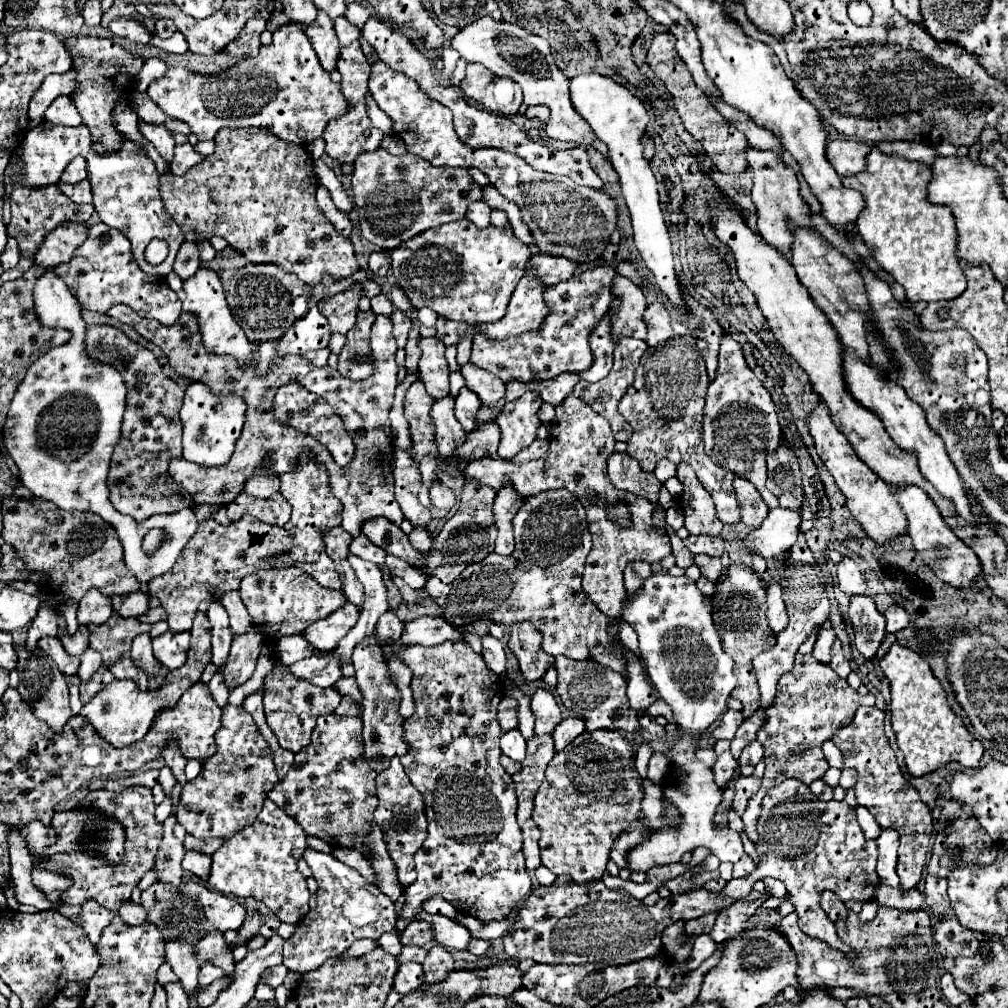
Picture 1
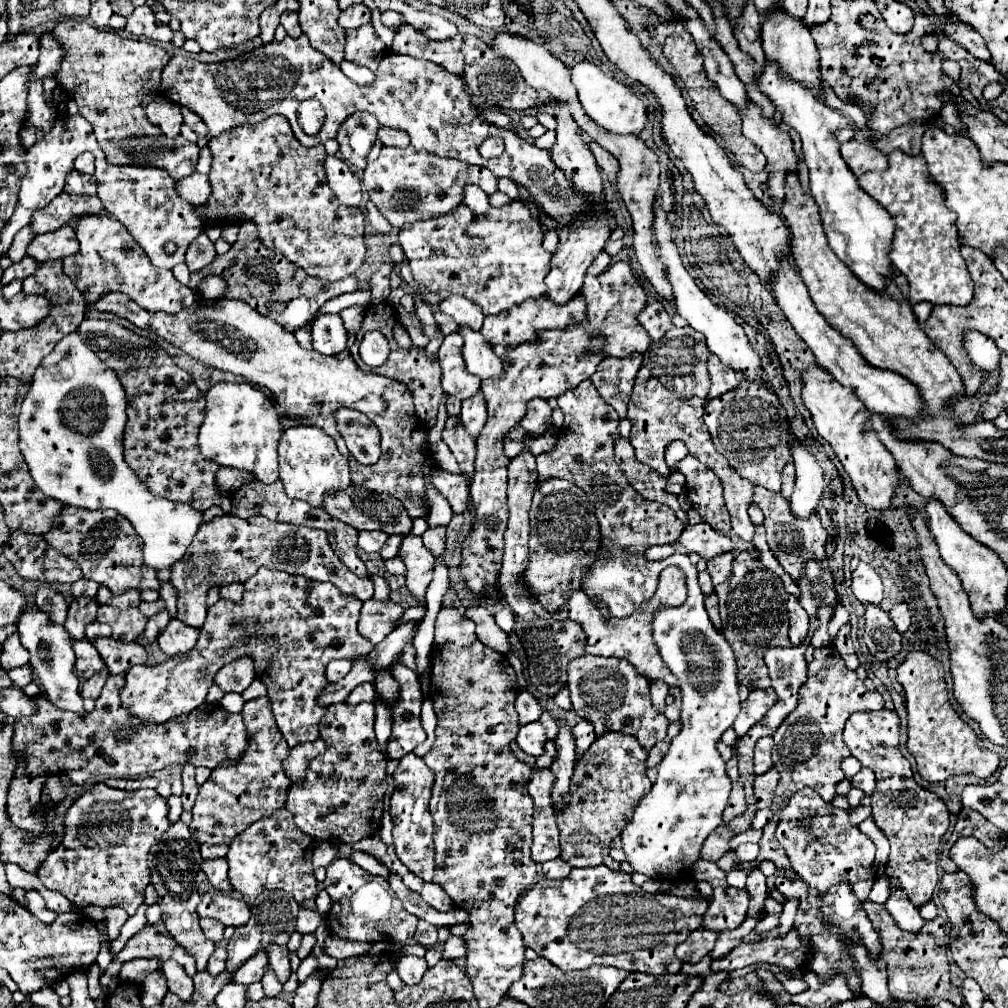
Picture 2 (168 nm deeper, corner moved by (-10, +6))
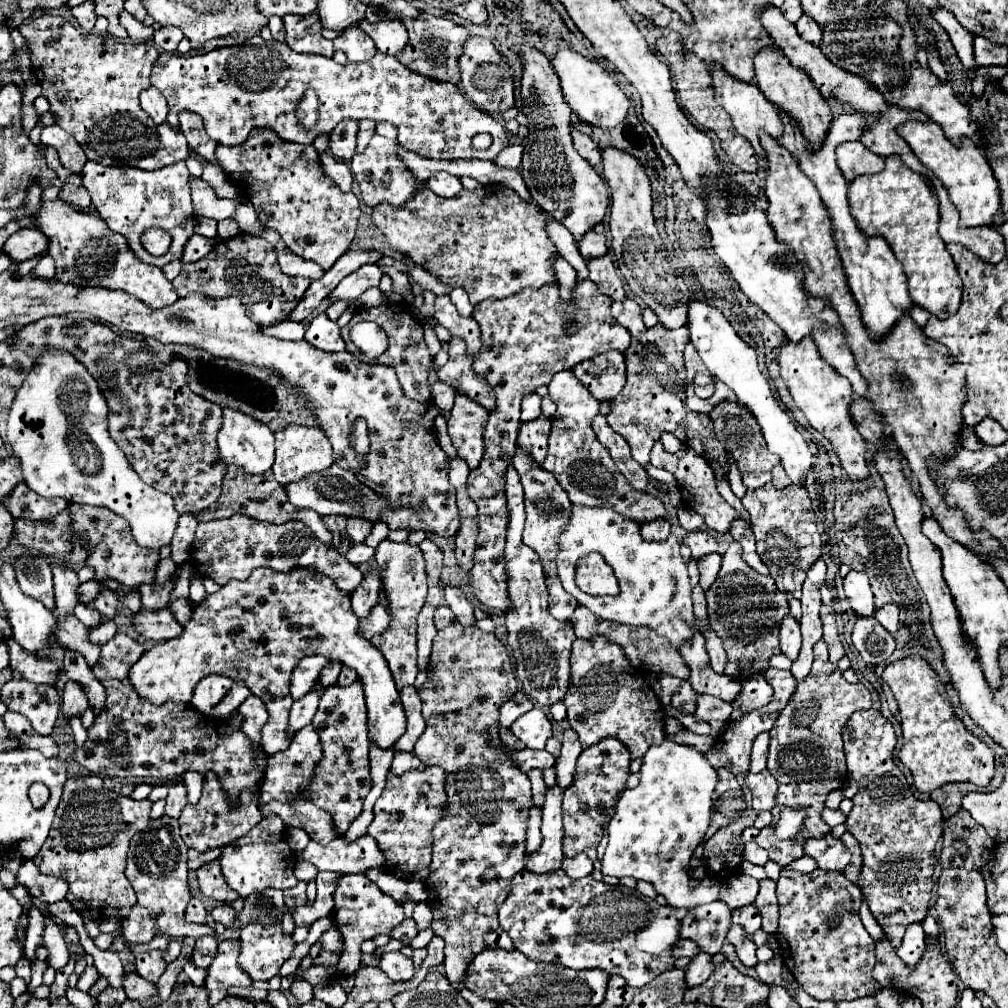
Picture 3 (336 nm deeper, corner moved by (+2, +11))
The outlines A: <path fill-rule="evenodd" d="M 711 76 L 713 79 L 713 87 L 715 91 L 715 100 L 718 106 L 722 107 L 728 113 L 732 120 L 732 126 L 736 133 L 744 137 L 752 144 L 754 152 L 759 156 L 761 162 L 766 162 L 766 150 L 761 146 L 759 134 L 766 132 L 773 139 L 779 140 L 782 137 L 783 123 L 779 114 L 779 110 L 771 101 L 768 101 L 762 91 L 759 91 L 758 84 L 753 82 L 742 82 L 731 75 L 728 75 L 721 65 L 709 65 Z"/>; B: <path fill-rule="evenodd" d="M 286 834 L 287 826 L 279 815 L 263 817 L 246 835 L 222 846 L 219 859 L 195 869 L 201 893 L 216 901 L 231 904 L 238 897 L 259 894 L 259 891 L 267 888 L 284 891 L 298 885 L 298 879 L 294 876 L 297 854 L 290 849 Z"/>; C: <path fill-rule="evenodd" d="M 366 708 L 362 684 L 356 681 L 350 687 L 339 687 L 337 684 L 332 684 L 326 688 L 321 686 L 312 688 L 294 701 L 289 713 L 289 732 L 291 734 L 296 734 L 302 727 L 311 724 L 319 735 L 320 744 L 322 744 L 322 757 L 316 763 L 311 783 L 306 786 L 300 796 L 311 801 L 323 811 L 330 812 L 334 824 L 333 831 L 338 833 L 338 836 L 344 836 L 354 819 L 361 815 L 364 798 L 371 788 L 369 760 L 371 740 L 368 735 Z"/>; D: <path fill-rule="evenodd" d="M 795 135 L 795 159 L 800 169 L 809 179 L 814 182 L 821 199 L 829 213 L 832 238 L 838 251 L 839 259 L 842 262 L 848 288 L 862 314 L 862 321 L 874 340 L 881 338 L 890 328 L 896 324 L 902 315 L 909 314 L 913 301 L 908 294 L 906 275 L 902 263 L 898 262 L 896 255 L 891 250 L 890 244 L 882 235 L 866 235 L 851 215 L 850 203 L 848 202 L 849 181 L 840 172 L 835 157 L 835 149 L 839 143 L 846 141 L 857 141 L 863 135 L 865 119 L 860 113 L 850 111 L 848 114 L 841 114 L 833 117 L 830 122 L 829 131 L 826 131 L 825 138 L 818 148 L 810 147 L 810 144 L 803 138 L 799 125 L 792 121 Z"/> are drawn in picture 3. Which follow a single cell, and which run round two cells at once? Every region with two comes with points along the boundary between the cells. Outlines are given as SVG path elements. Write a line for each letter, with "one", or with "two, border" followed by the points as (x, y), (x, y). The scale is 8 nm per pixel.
A: one
B: two, border (219, 859), (218, 865), (221, 875), (225, 882), (239, 896)
C: two, border (325, 688), (319, 697), (315, 712), (310, 721), (311, 723)
D: one

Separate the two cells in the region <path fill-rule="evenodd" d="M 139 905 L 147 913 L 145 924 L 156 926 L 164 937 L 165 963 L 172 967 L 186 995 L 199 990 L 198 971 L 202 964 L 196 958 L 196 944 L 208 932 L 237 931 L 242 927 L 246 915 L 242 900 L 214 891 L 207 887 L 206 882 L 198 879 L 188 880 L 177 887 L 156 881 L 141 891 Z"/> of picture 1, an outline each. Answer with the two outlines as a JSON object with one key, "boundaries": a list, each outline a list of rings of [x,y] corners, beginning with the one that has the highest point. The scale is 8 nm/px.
{"boundaries":[[[[188,880],[177,887],[169,883],[154,882],[149,888],[141,891],[139,905],[147,913],[145,924],[158,928],[165,942],[178,942],[195,947],[208,932],[237,931],[245,920],[245,907],[242,900],[231,895],[224,895],[207,887],[202,880]]],[[[174,941],[165,942],[165,963],[172,967],[186,995],[197,993],[198,971],[202,964],[197,961],[195,947]]]]}

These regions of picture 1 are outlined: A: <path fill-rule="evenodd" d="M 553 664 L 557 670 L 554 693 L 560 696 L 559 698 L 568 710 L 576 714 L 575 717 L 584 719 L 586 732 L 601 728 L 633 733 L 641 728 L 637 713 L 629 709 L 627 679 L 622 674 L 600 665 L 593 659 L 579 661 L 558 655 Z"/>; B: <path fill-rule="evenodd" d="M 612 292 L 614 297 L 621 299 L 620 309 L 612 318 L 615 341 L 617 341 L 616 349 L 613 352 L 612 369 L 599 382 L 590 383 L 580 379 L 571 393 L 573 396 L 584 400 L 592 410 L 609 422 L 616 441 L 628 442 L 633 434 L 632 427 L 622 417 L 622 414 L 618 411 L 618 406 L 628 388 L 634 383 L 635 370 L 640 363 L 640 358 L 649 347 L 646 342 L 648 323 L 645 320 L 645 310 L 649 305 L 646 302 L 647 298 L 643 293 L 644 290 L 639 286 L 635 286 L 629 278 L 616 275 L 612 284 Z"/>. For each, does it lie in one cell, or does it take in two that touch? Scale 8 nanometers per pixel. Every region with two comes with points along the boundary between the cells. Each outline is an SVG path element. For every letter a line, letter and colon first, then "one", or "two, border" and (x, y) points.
A: one
B: two, border (617, 341), (624, 336), (635, 337), (645, 341)

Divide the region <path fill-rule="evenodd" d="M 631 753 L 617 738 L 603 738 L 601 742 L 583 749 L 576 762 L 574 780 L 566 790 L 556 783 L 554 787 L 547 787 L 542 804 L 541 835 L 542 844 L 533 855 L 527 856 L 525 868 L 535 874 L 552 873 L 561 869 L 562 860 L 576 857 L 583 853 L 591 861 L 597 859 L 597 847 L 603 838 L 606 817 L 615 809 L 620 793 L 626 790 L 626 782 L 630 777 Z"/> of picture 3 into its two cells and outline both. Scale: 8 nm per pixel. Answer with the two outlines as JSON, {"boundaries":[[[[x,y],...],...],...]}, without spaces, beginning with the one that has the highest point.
{"boundaries":[[[[603,738],[601,742],[583,749],[576,762],[574,780],[564,790],[562,801],[563,840],[565,858],[583,853],[591,861],[597,859],[597,847],[603,838],[606,817],[615,809],[620,793],[626,790],[630,777],[631,753],[617,738]]],[[[556,783],[547,787],[542,804],[542,844],[533,855],[527,856],[525,868],[535,874],[552,873],[561,869],[565,859],[562,851],[563,818],[562,801],[564,790]]]]}

